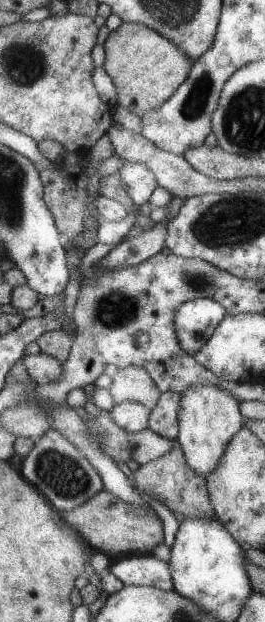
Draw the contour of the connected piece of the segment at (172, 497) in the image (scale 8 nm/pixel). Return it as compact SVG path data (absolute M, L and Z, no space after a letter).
M177 443L175 449L169 451L164 457L151 461L149 464L140 465L132 474L141 492L161 502L172 513L182 515L184 519L204 518L208 515L219 517L217 513L214 513L207 477L190 467L180 443Z

